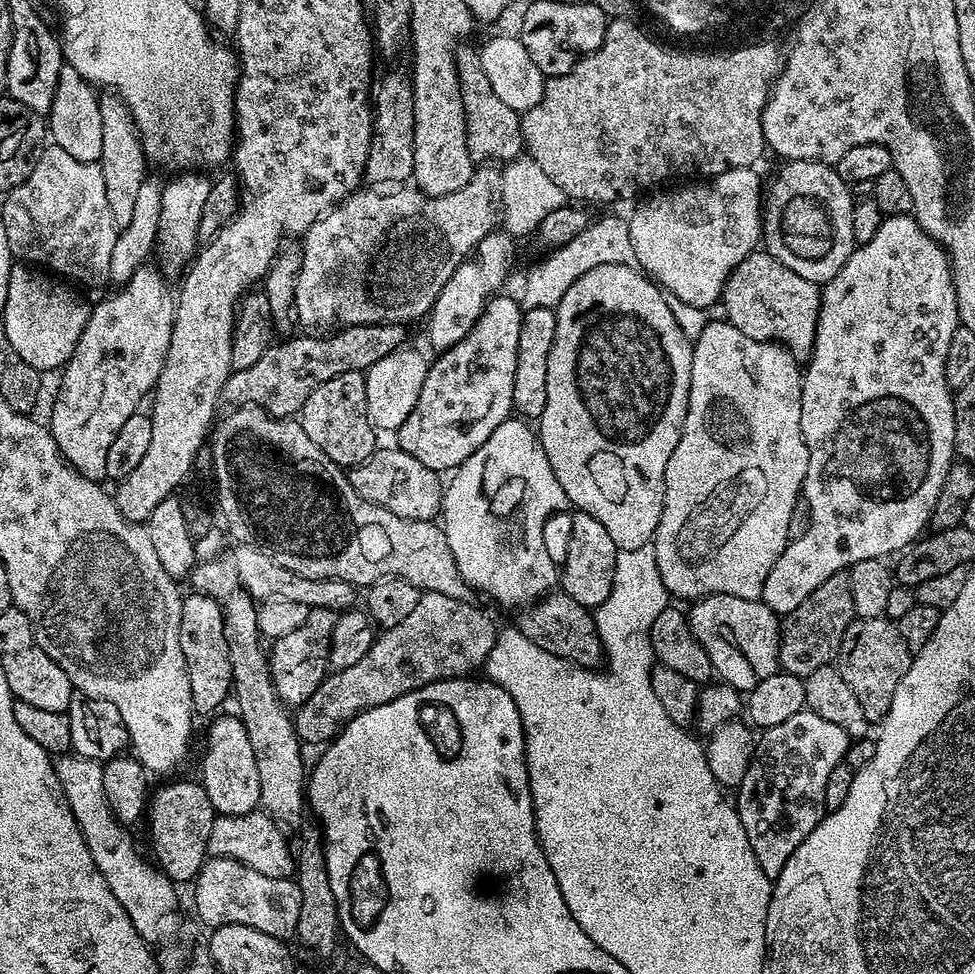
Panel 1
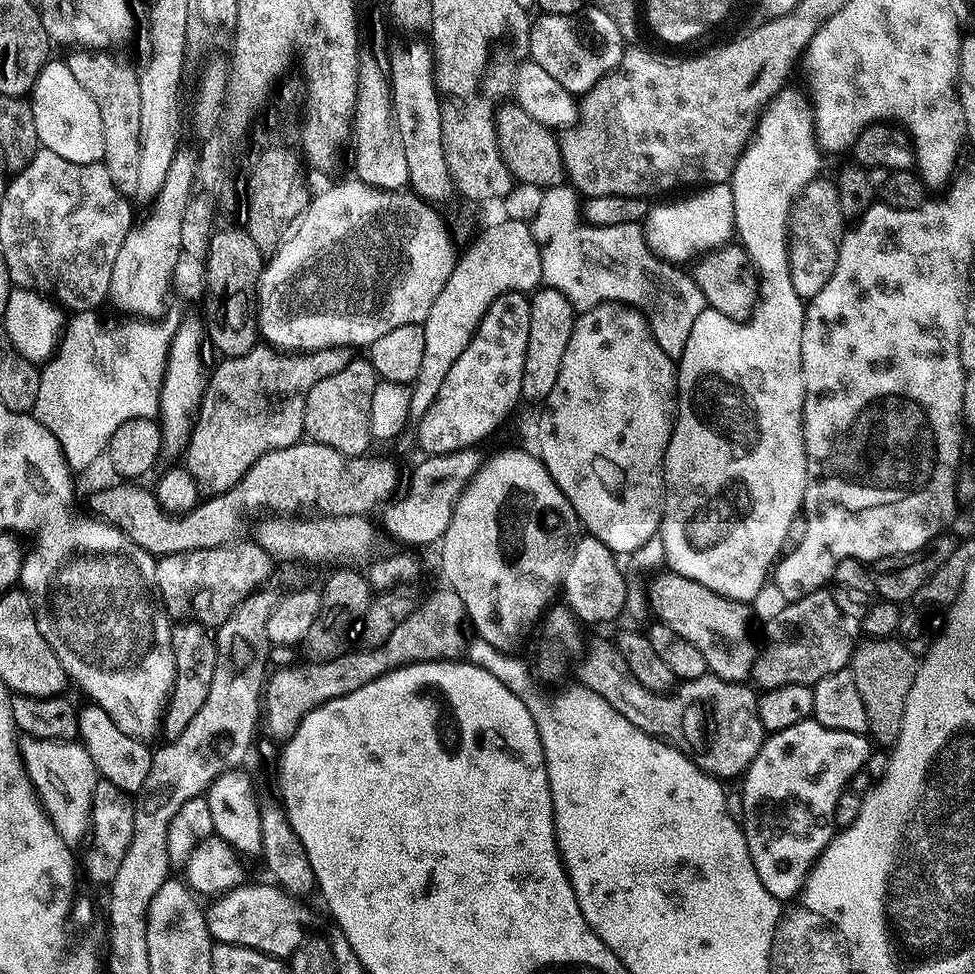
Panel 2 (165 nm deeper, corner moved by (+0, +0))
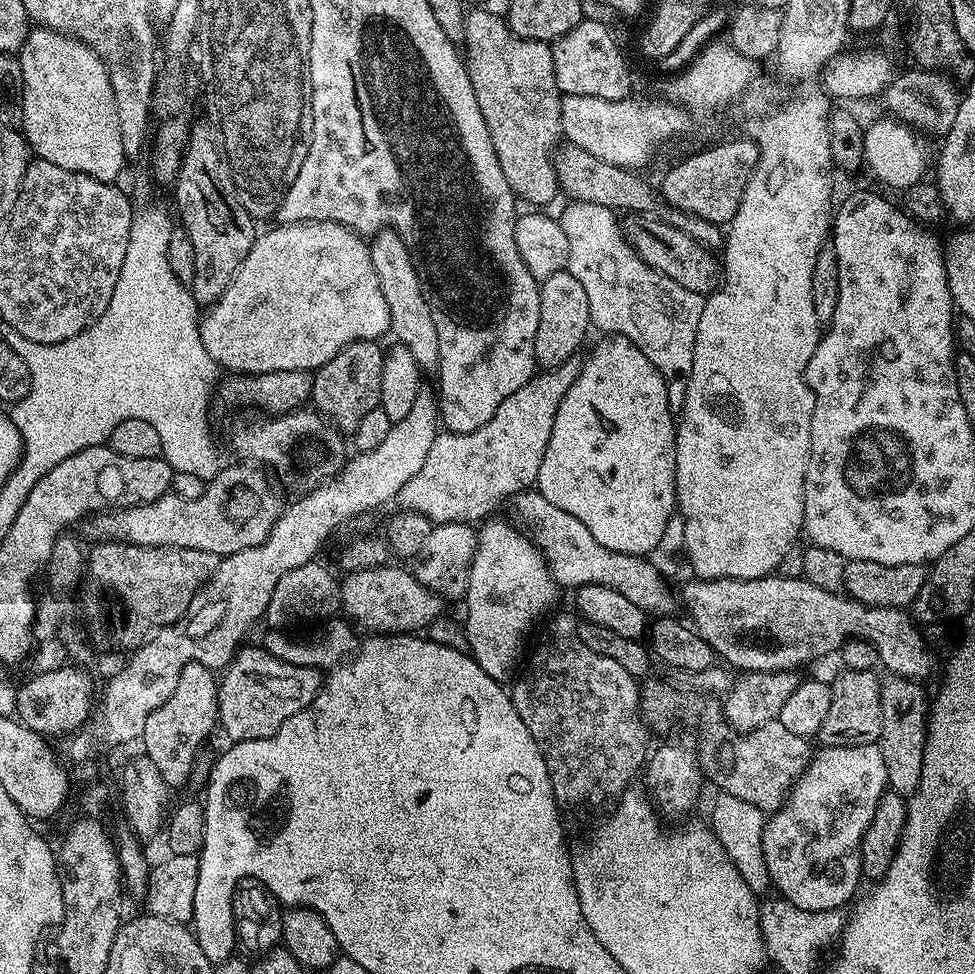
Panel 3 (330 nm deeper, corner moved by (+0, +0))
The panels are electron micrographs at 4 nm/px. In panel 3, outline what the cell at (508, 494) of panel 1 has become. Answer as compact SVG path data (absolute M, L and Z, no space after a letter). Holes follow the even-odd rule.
M491 520L487 521L489 524L484 529L482 527L479 529L476 553L473 554L472 564L469 566L469 584L466 595L468 652L472 659L478 662L478 666L482 666L486 674L490 674L490 678L508 682L513 679L512 667L515 666L516 659L520 656L524 635L531 630L532 623L555 602L558 585L556 579L550 574L548 564L544 560L544 555L540 553L540 549L515 523L512 525L504 520Z

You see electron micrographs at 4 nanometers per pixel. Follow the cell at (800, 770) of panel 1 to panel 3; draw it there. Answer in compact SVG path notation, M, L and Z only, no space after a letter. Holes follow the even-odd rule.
M879 743L821 747L819 751L817 756L815 753L809 759L806 770L792 784L784 805L765 819L762 854L766 858L771 887L777 888L783 899L802 910L834 911L843 909L843 904L857 895L856 887L862 881L860 843L866 834L866 826L870 826L874 818L874 810L878 810L878 802L888 788L888 775Z

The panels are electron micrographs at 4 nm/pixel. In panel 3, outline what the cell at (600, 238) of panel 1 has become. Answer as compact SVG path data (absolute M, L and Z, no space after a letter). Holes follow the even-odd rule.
M572 202L569 208L558 216L562 230L568 243L568 263L566 271L574 274L578 282L586 290L586 302L590 302L591 327L601 328L604 334L624 336L662 374L668 387L668 407L673 413L679 414L684 410L686 386L694 366L694 342L698 334L698 318L702 318L705 297L698 292L686 290L686 286L678 286L670 278L666 278L658 270L654 270L636 253L624 230L621 221L616 221L617 213L606 206L598 206L590 202Z

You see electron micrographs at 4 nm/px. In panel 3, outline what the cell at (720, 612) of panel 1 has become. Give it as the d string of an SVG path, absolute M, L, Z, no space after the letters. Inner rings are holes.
M539 490L520 493L515 497L514 504L517 516L515 519L544 555L550 574L561 589L575 590L591 584L610 586L618 590L618 594L626 594L626 598L630 598L630 602L634 602L634 606L638 606L638 610L649 617L671 616L677 611L677 597L664 585L664 576L660 573L663 571L647 558L606 550L596 541L594 534L590 534L590 530L586 530L586 526L582 526L582 522L574 518L574 514L566 514L566 510L558 510L554 502L546 502Z

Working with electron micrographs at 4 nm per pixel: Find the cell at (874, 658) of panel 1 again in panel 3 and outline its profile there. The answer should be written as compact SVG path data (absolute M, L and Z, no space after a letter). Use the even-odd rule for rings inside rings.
M892 676L885 679L880 686L882 698L882 734L878 741L882 762L886 762L886 774L888 775L888 788L905 798L916 791L918 782L922 776L922 758L924 757L924 743L928 737L928 713L930 711L929 697L924 697L924 692L919 683L914 680L906 680L903 676Z

